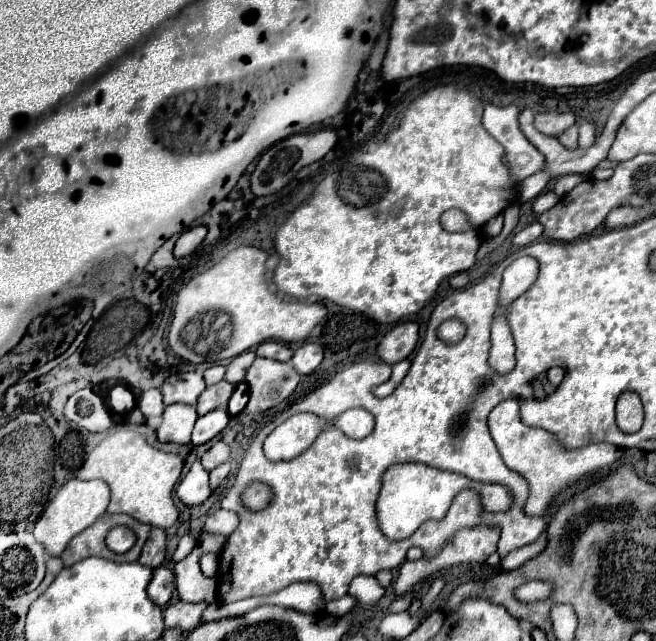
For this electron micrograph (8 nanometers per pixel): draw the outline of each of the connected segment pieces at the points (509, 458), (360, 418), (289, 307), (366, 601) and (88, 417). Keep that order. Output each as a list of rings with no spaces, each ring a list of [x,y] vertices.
[[[504,401],[496,405],[488,415],[488,427],[506,466],[518,471],[528,481],[530,493],[524,505],[524,513],[528,515],[544,515],[552,497],[562,489],[566,489],[570,483],[580,479],[574,475],[582,475],[582,477],[590,475],[602,467],[612,465],[622,457],[622,451],[608,443],[596,443],[574,451],[562,447],[552,433],[527,427],[521,422],[518,401]]]
[[[348,409],[336,419],[336,425],[350,439],[364,439],[374,427],[374,417],[364,409]]]
[[[238,247],[230,251],[222,261],[212,265],[210,269],[198,273],[192,277],[182,291],[178,293],[174,317],[168,333],[168,345],[170,349],[190,361],[190,363],[214,363],[222,359],[232,359],[264,341],[282,341],[282,343],[298,343],[304,341],[310,331],[326,317],[324,303],[304,303],[304,301],[284,301],[276,297],[264,279],[264,263],[268,259],[268,253],[256,247]]]
[[[356,577],[350,583],[352,595],[356,595],[358,605],[364,609],[370,609],[378,603],[378,599],[384,595],[384,587],[376,581],[376,577]]]
[[[82,389],[76,391],[64,409],[64,415],[78,423],[80,427],[88,429],[90,433],[100,433],[100,431],[108,431],[112,427],[110,415],[102,403],[102,399],[98,395],[94,395],[90,389]]]

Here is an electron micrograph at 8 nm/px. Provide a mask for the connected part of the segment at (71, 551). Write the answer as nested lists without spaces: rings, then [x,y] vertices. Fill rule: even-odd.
[[[104,513],[92,527],[88,527],[86,531],[82,531],[80,535],[76,535],[66,551],[62,553],[62,561],[64,561],[64,567],[70,567],[86,557],[104,557],[104,559],[110,559],[110,561],[118,561],[118,563],[132,563],[132,561],[138,561],[140,557],[140,551],[142,551],[142,545],[144,541],[148,539],[148,533],[150,533],[150,525],[144,525],[140,521],[136,521],[134,517],[130,515],[110,515],[110,513]],[[116,525],[124,525],[124,527],[130,527],[134,533],[136,533],[136,545],[124,553],[124,555],[116,555],[112,553],[106,543],[104,543],[104,537],[106,533],[116,527]]]

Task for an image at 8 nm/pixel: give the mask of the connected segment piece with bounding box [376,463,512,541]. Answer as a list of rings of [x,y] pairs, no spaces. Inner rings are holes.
[[[396,463],[396,465],[388,467],[382,477],[380,495],[376,501],[376,519],[380,523],[382,533],[390,540],[400,541],[410,537],[418,529],[418,525],[422,525],[424,521],[444,519],[448,507],[452,504],[452,499],[464,487],[480,493],[482,505],[486,511],[492,511],[492,513],[506,511],[512,503],[508,489],[502,485],[496,485],[496,483],[470,481],[464,475],[438,471],[438,469],[432,469],[424,463]],[[388,473],[394,477],[390,477]]]

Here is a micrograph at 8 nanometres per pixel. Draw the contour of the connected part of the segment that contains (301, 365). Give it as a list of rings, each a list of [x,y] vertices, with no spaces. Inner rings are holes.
[[[304,343],[294,351],[290,363],[300,375],[310,375],[322,363],[322,347],[318,343]]]

